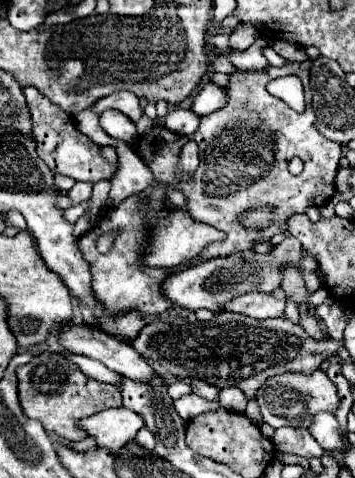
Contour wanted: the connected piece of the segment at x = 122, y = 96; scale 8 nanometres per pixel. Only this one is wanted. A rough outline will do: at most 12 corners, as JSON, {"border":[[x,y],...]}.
{"border":[[115,92],[95,102],[95,112],[107,108],[123,112],[133,122],[143,116],[139,98]]}

